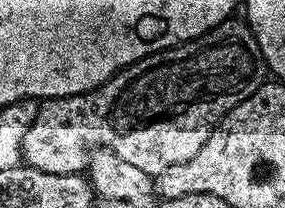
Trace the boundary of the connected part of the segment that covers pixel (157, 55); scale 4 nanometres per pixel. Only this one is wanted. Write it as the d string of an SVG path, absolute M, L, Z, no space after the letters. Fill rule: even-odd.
M230 18L225 23L219 24L217 28L212 28L207 34L203 34L194 40L188 40L186 44L176 44L174 48L165 48L162 52L153 52L150 56L144 56L142 60L136 60L91 92L78 92L75 96L55 96L46 99L38 107L37 117L27 130L27 134L23 134L21 158L28 167L43 170L47 174L71 174L76 176L88 169L90 152L98 148L105 148L108 152L119 154L119 158L123 158L123 162L131 162L131 166L136 166L137 169L143 170L143 174L155 178L159 174L163 174L163 170L169 169L170 166L179 166L179 162L187 162L187 158L195 158L195 154L199 154L199 150L203 150L207 138L213 133L214 128L220 124L222 118L235 106L239 106L239 102L251 98L251 94L255 94L255 90L259 90L261 85L266 83L266 80L265 55L261 53L261 47L255 38L255 34L249 29L248 23L241 21L240 24L237 18Z

